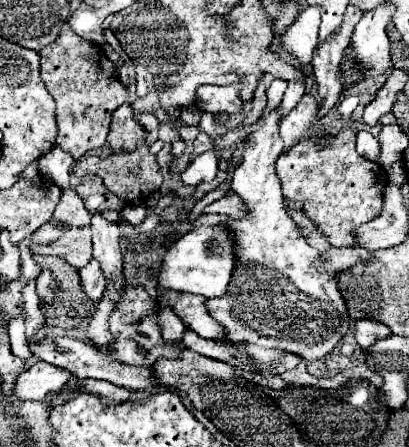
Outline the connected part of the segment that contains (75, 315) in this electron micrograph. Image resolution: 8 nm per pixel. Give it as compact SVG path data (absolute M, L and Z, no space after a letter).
M36 255L42 269L50 269L56 281L60 281L60 293L56 295L56 305L40 305L48 325L60 329L72 329L84 323L92 309L92 299L84 293L78 271L52 255Z

